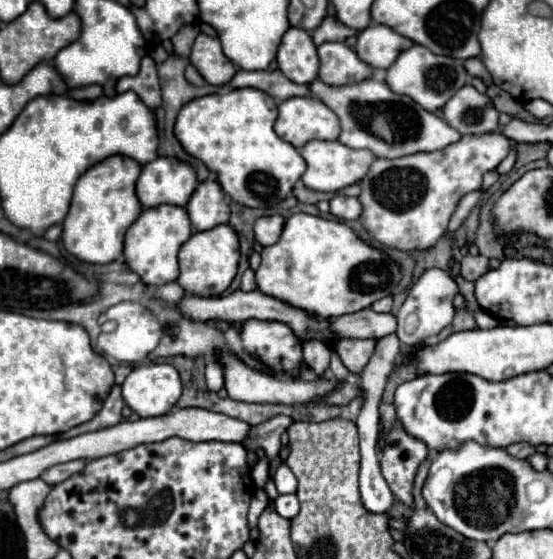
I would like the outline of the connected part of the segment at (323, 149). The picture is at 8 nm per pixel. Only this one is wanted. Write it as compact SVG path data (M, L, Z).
M310 140L300 150L300 156L306 162L306 172L302 174L302 182L306 188L318 190L318 192L338 192L350 184L360 182L376 158L370 150L354 150L354 148L340 144L338 140L332 140L332 142Z

